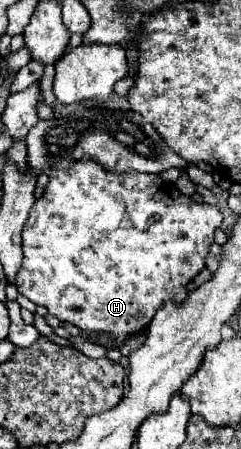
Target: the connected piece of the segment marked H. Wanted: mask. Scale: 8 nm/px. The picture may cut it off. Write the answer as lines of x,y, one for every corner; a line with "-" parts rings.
82,157
78,161
72,161
66,171
50,171
50,183
44,189
44,195
40,199
36,199
36,203
30,209
30,217
22,229
22,267
16,273
16,289
20,295
28,297
32,303
42,305
48,309
50,315
58,317
60,321
68,321
72,325
76,325
78,329
82,329
84,333
88,333
90,337
94,335
106,335
110,341
106,343
108,347
118,349
120,345
124,345
128,341
130,335
138,335
144,333
152,321
152,317
156,315
158,309
162,309
168,301
172,303
184,303
188,291
188,283
204,269
204,259
206,253
210,249
210,245
214,243
214,229
218,229
222,223
222,213
216,205
208,205
208,203
196,203
192,197
182,195
174,183
164,181
160,175
152,175
152,173
134,173
134,171
126,171
126,173
112,173
108,169
104,169
102,165
98,165
92,157

